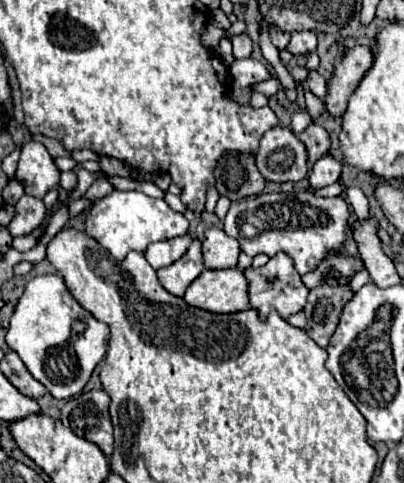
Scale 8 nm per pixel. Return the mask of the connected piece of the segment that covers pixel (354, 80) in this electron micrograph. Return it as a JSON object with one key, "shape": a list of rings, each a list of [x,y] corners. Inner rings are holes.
{"shape":[[[355,46],[345,52],[335,74],[329,82],[329,92],[325,96],[325,106],[331,116],[341,116],[347,108],[349,96],[355,92],[361,76],[373,66],[373,48],[371,46]]]}

